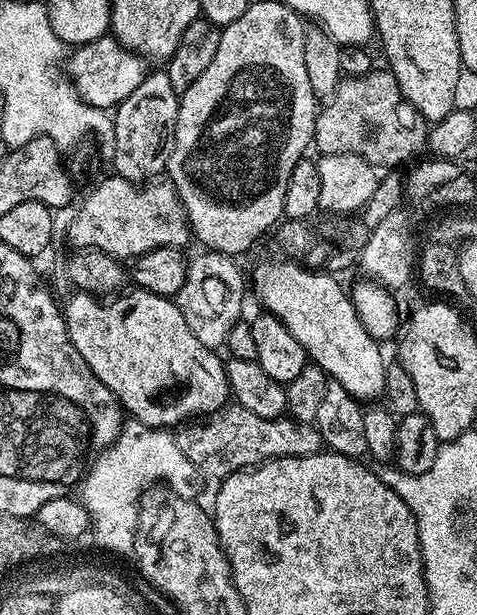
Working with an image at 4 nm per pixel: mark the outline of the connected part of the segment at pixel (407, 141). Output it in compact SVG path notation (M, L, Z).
M373 69L369 75L341 78L336 92L316 117L314 147L320 155L357 155L377 169L396 169L399 163L425 150L429 122L400 96L398 81L387 69Z

